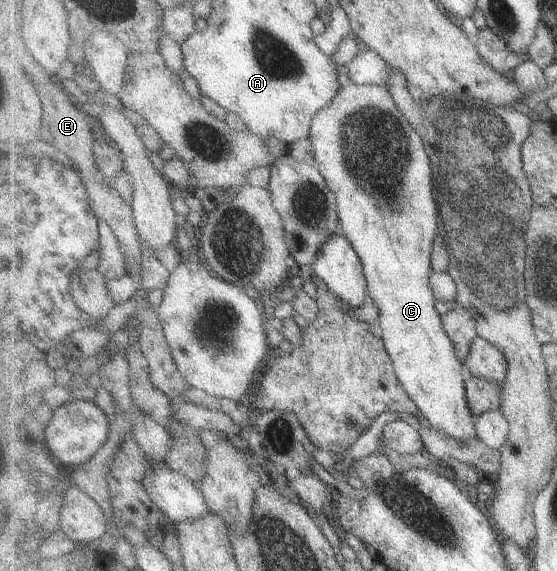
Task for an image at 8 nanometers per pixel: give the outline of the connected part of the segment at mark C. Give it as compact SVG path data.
M350 84L349 86L341 86L341 91L325 108L314 116L311 130L309 133L311 144L313 145L313 165L316 166L322 175L326 178L327 184L333 189L337 197L337 212L340 219L340 233L346 236L356 253L361 258L363 269L365 271L365 278L367 279L367 289L369 299L374 303L379 311L378 327L381 338L385 343L385 348L390 354L393 361L395 372L402 385L406 388L409 396L416 402L420 408L422 416L437 430L443 431L454 439L459 439L463 442L471 442L478 439L477 437L477 420L476 415L470 409L469 401L467 400L467 393L465 388L466 380L471 376L471 371L462 363L457 356L456 346L453 338L443 326L443 316L437 310L437 298L434 295L433 289L430 287L429 279L433 276L433 249L435 246L434 239L438 235L438 207L434 201L434 175L432 175L432 161L426 153L424 147L424 139L414 129L410 123L409 118L402 113L398 107L397 102L393 98L393 94L389 92L386 86L379 86L376 84Z

